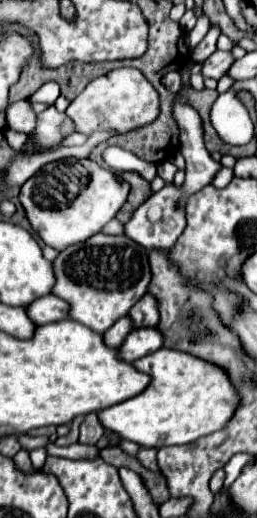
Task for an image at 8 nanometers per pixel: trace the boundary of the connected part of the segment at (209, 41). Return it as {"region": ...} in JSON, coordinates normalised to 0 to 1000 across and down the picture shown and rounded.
{"region":[[[829,48],[821,56],[813,56],[813,64],[790,71],[790,79],[751,95],[751,114],[759,118],[798,118],[844,91],[837,91],[837,83],[844,83],[844,71],[860,68],[860,52],[852,48]]]}

